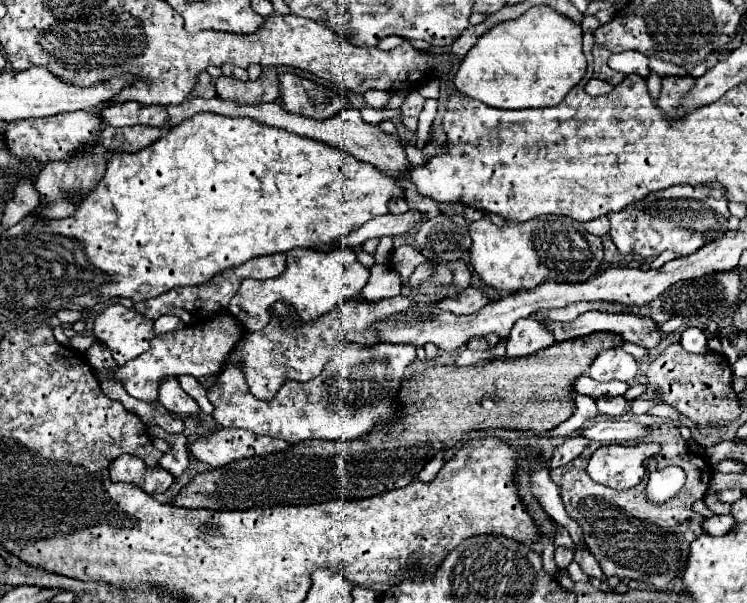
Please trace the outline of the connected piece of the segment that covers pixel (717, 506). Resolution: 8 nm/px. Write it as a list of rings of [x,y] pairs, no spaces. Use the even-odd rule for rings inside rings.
[[[707,492],[705,496],[705,504],[709,506],[709,510],[713,510],[715,514],[729,514],[731,512],[731,504],[725,504],[717,498],[715,492]]]

